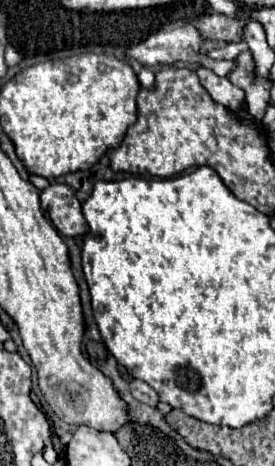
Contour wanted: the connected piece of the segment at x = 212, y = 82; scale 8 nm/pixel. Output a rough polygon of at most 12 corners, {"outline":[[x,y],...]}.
{"outline":[[197,68],[201,86],[227,108],[243,112],[245,92],[213,70]]}

